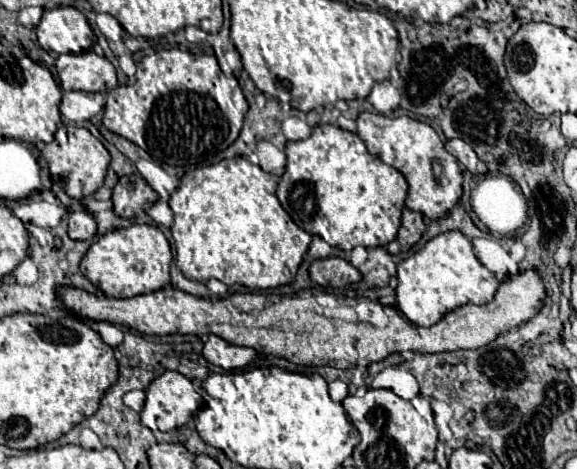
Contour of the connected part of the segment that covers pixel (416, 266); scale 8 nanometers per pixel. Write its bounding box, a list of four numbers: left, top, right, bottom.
[396,232,498,326]

